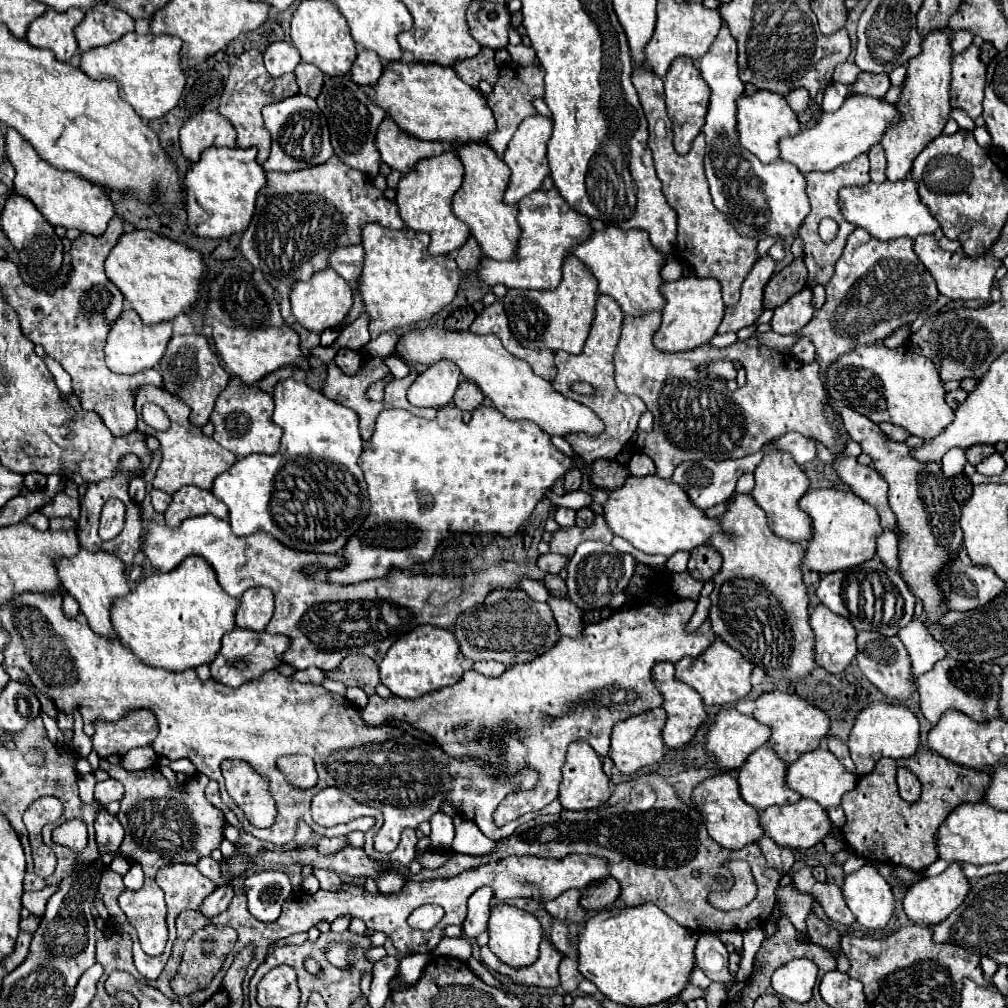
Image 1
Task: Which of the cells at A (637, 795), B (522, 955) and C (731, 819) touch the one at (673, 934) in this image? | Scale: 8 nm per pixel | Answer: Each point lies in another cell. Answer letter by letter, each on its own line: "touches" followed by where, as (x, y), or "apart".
A: touches (665, 914)
B: apart
C: apart

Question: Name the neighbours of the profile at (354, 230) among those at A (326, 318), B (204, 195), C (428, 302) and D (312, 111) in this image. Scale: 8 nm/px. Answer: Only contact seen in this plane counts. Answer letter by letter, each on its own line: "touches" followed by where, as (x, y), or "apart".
A: touches (291, 291)
B: touches (255, 203)
C: touches (381, 226)
D: touches (301, 168)

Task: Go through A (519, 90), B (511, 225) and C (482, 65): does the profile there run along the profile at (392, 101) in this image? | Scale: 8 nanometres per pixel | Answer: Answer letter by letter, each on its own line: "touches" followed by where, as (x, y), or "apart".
A: touches (493, 116)
B: touches (471, 142)
C: touches (461, 79)

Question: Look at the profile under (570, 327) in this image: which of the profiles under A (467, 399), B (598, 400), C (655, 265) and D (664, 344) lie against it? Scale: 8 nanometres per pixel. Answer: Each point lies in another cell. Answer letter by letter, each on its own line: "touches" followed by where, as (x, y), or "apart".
A: apart
B: touches (587, 335)
C: touches (589, 270)
D: apart

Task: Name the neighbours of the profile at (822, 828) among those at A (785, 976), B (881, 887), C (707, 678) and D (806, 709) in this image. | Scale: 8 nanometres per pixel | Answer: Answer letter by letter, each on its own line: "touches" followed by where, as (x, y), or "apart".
A: apart
B: apart
C: apart
D: apart

